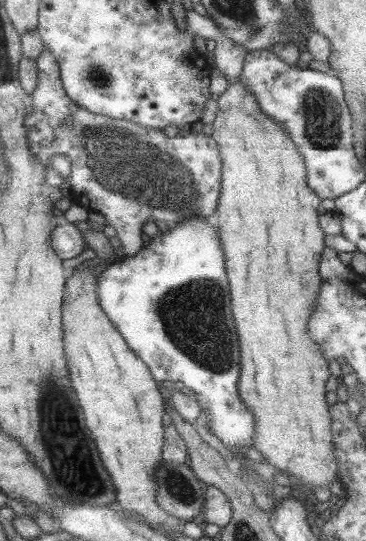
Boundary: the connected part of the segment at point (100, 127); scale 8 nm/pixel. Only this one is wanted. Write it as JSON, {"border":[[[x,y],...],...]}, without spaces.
{"border":[[[43,49],[37,59],[39,85],[29,97],[31,111],[27,115],[29,147],[47,167],[47,185],[59,188],[65,179],[51,165],[53,155],[66,155],[71,161],[71,175],[68,178],[72,202],[88,211],[101,213],[105,224],[116,231],[115,237],[120,241],[118,253],[121,256],[133,256],[143,247],[141,227],[145,221],[165,221],[171,228],[183,219],[203,217],[211,219],[218,200],[221,181],[221,159],[217,143],[211,136],[202,132],[188,131],[184,136],[167,137],[159,129],[149,129],[127,120],[113,119],[77,106],[67,94],[58,59]]]}

